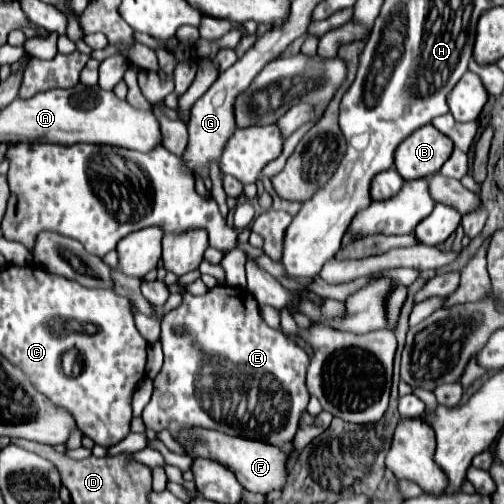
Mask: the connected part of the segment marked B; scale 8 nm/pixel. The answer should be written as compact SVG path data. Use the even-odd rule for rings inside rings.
M424 125L398 145L394 151L394 167L406 181L438 173L450 157L452 147L452 141L444 133L432 125Z

